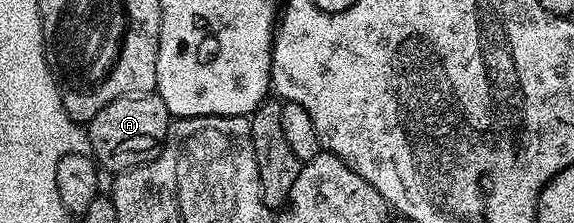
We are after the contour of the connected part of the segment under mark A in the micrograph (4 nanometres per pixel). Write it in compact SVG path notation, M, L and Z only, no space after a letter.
M156 92L115 100L107 104L107 108L103 108L87 124L92 157L102 171L113 170L114 175L122 174L124 170L139 166L142 162L150 162L155 154L149 149L152 146L160 147L164 143L170 121L167 104L163 104Z

